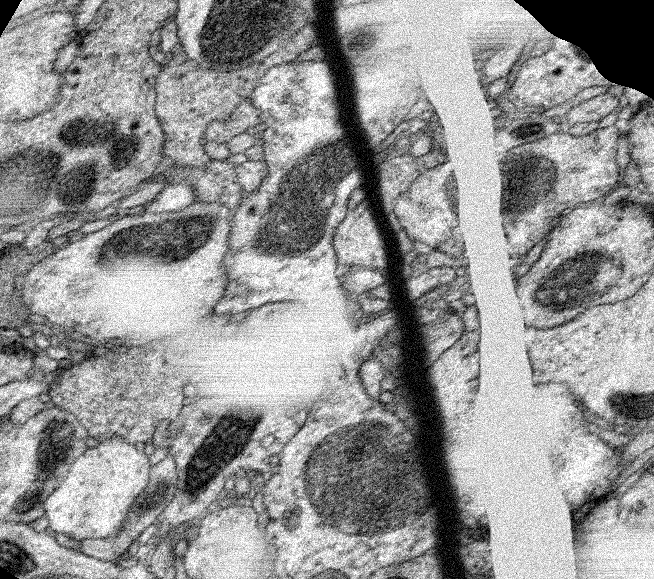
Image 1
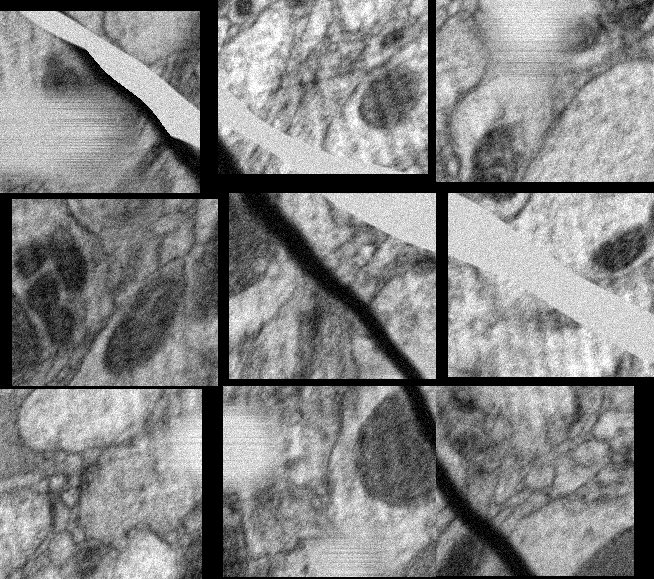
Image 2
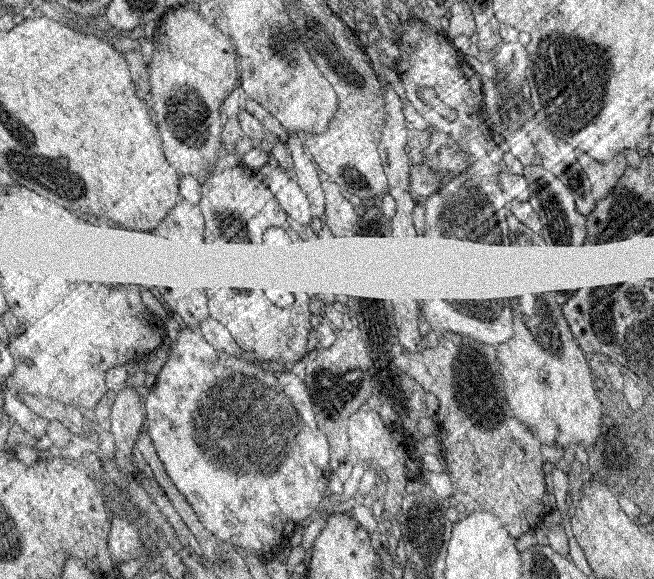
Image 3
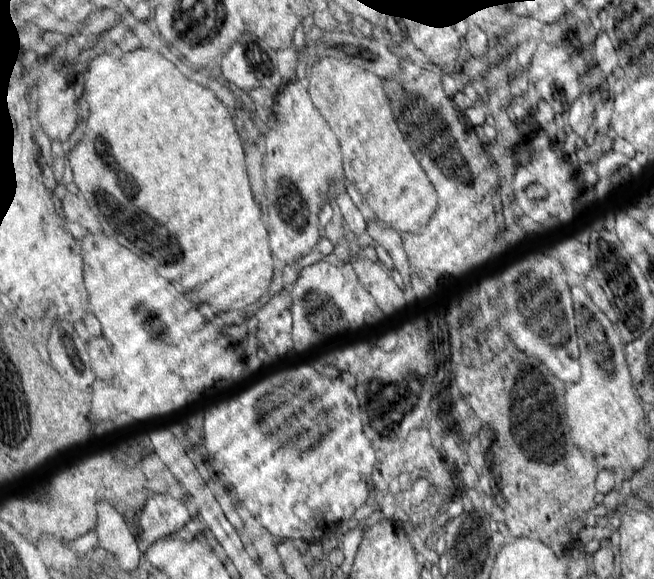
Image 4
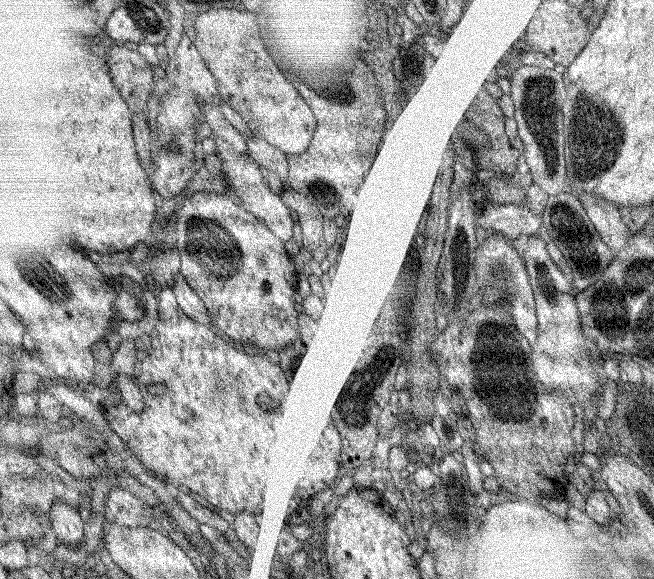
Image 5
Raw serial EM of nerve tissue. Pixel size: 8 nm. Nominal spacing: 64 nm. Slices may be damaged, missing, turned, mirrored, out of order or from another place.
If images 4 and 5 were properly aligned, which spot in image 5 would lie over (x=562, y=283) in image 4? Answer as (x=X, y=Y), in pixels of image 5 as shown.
(x=518, y=248)

